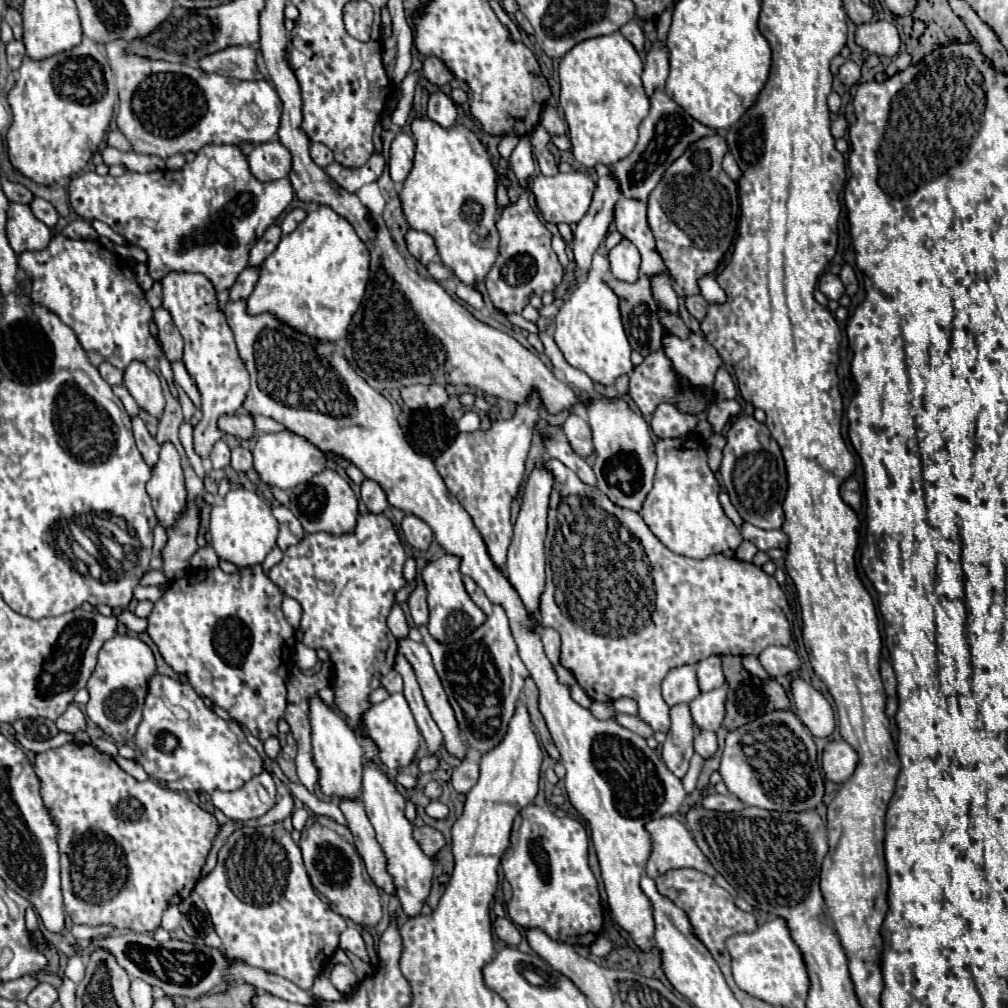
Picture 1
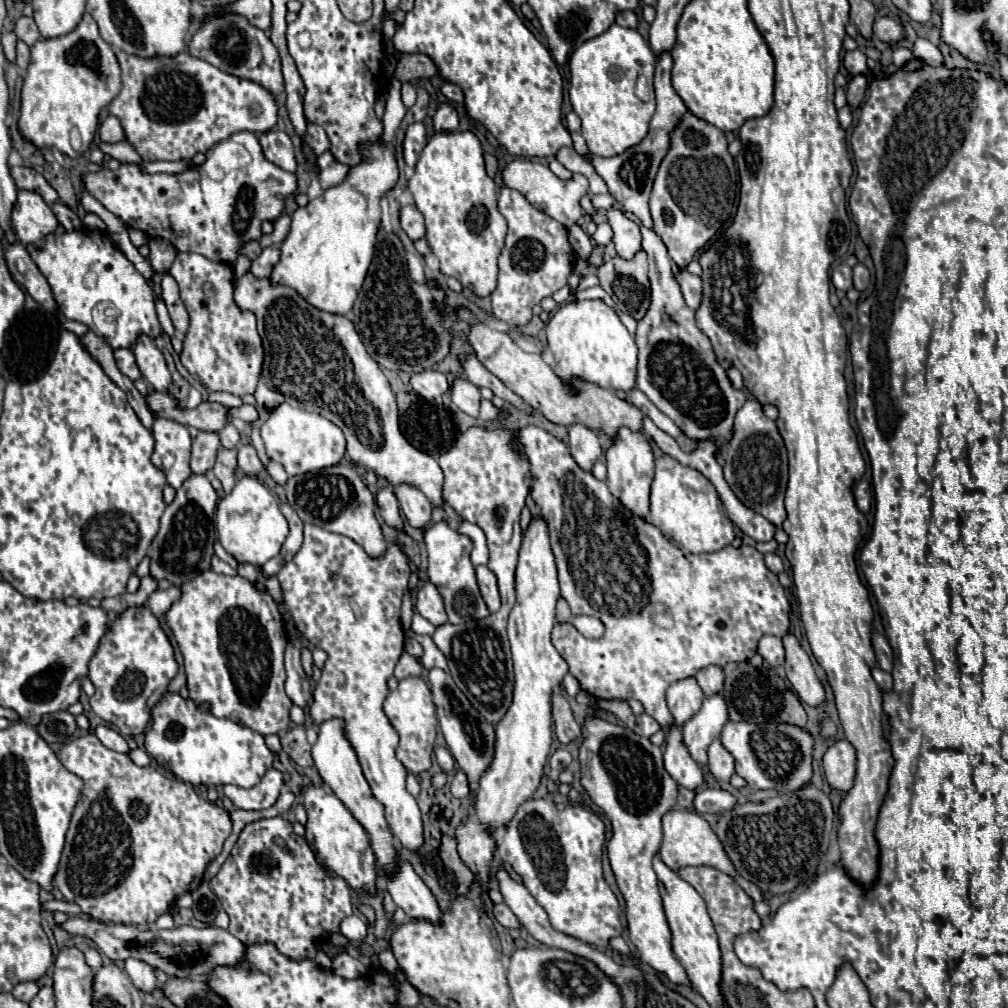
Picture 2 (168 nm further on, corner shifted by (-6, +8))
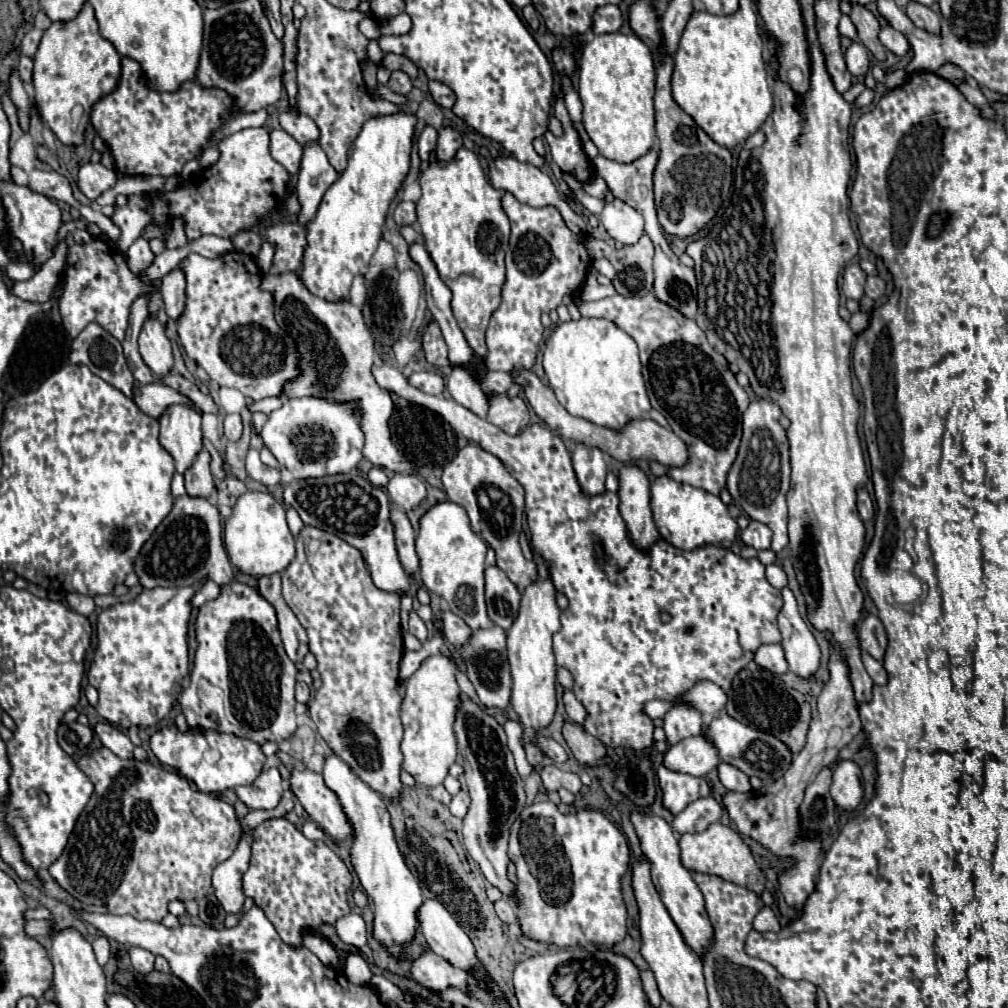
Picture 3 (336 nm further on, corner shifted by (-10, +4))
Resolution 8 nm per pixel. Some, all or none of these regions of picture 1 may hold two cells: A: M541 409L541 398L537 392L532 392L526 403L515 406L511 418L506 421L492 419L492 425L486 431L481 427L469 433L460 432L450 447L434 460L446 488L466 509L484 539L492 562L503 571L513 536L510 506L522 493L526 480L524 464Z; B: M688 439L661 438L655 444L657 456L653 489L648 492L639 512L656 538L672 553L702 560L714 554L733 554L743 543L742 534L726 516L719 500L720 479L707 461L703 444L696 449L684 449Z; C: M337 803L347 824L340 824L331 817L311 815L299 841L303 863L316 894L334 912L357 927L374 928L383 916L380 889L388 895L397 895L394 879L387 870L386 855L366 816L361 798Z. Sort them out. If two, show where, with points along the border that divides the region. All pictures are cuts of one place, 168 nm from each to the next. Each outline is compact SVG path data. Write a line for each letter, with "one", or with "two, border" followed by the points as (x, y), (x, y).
A: one
B: one
C: two, border (347, 824), (355, 849), (363, 861), (367, 874), (380, 888)

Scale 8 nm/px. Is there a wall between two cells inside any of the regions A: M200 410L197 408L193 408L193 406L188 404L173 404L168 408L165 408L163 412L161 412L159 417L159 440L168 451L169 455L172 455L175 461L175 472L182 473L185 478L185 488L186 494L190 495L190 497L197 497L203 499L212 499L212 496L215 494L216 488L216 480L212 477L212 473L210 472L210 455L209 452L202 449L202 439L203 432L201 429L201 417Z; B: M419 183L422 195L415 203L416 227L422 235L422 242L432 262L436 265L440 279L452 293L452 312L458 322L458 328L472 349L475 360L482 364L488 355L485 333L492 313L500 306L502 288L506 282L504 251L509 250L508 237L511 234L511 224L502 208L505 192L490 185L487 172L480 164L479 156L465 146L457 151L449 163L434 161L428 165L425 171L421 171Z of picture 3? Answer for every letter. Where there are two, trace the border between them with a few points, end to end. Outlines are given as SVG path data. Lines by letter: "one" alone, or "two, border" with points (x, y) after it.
A: two, border (202, 449), (192, 461), (183, 473)
B: one

